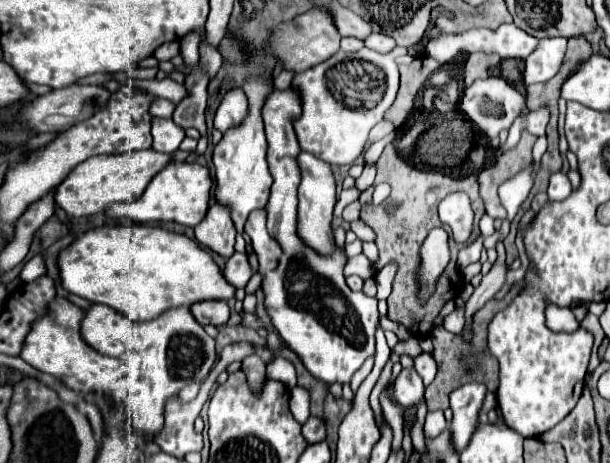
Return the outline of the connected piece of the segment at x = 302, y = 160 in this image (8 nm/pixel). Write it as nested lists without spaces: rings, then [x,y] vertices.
[[[305,151],[299,153],[299,167],[301,167],[301,185],[299,185],[299,207],[297,207],[297,235],[309,249],[317,251],[319,255],[323,257],[333,255],[335,239],[333,239],[331,221],[335,207],[335,179],[331,167],[329,163]]]

